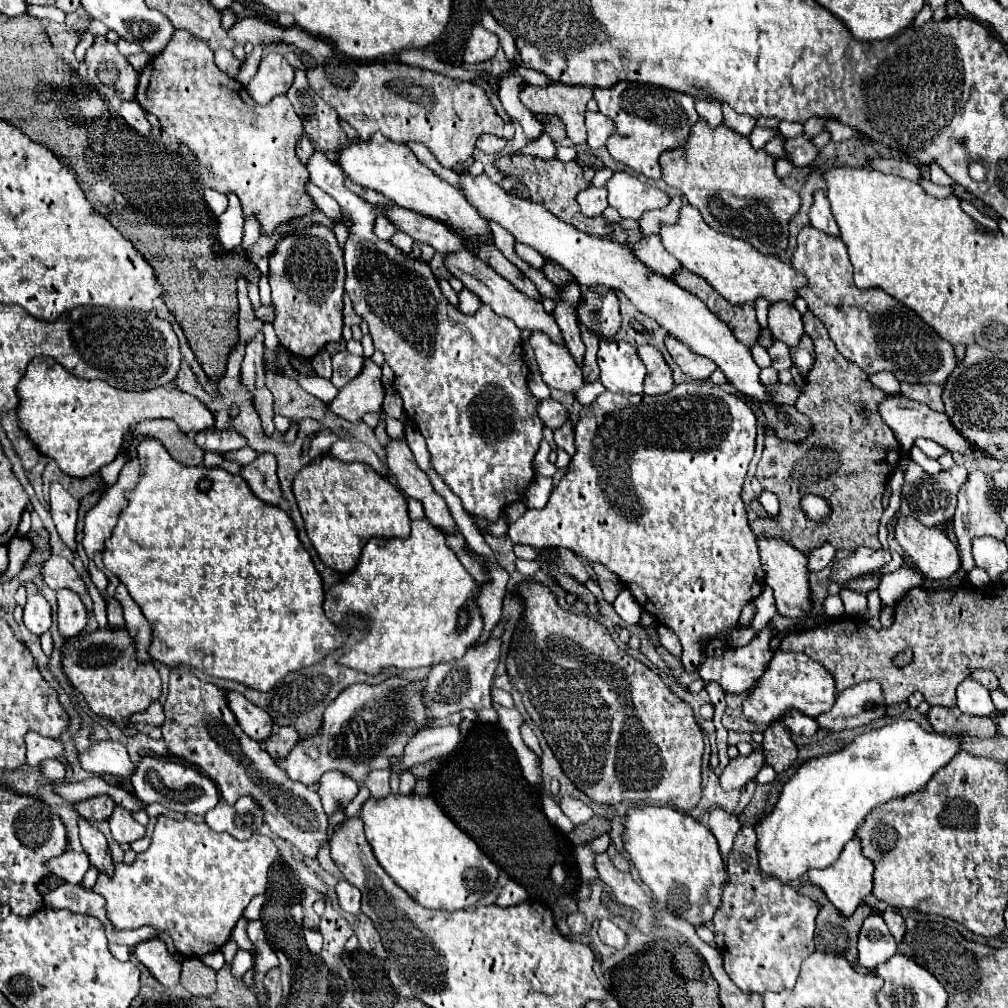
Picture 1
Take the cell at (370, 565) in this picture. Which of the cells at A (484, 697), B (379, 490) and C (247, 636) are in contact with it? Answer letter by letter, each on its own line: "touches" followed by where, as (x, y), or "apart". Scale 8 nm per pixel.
A: touches (454, 658)
B: touches (363, 547)
C: touches (325, 614)

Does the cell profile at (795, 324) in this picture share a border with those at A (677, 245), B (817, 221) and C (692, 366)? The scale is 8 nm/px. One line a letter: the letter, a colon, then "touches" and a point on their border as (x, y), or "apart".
A: touches (781, 300)
B: apart
C: apart

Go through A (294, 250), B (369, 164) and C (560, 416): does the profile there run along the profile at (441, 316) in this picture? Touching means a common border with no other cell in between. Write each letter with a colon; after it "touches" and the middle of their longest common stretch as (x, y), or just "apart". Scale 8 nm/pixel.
A: touches (345, 269)
B: touches (341, 169)
C: touches (539, 416)

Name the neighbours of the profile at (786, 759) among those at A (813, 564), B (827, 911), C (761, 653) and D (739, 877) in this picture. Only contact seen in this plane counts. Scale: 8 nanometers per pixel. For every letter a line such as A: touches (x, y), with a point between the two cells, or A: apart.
A: apart
B: apart
C: apart
D: apart

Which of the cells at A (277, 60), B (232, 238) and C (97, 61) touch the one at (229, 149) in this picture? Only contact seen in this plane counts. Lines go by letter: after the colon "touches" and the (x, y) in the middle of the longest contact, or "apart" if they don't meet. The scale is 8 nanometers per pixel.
A: touches (260, 103)
B: touches (239, 201)
C: touches (136, 87)

